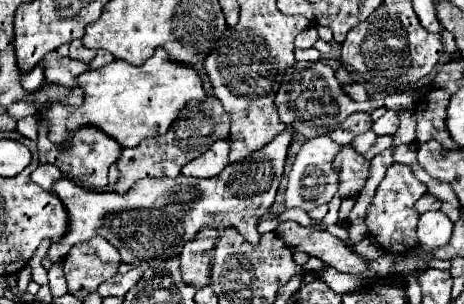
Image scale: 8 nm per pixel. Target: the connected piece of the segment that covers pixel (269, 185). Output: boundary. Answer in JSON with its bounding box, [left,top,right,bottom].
[48,126,294,268]

